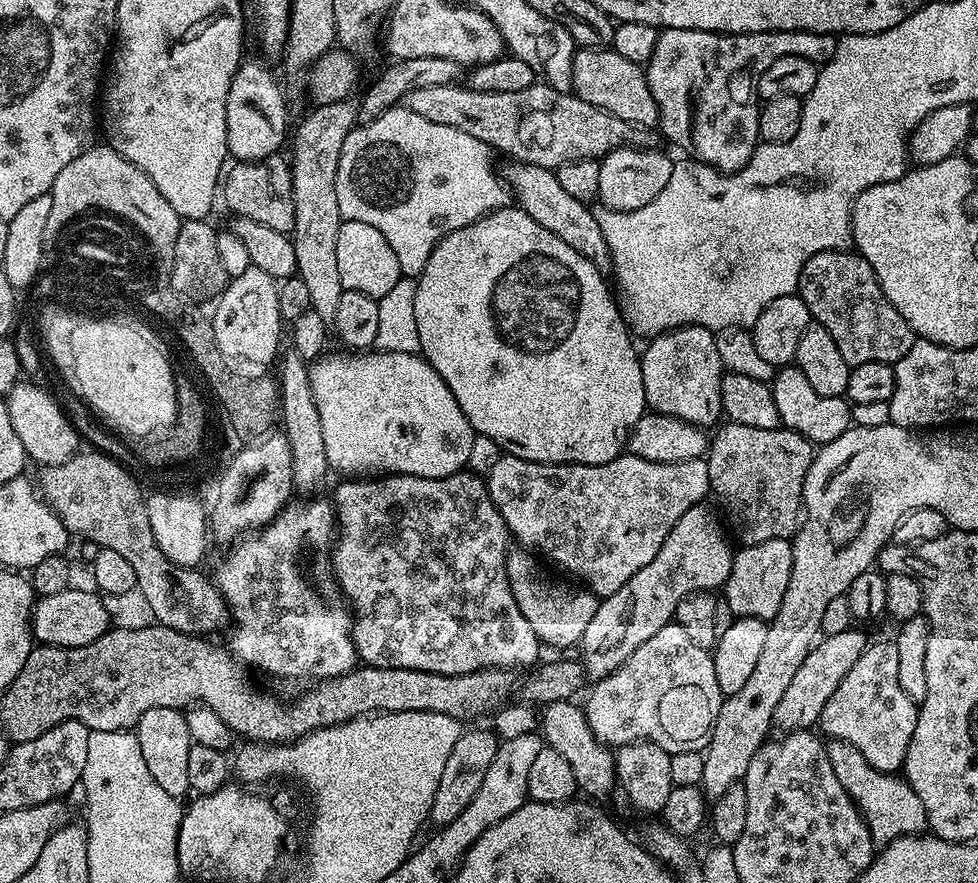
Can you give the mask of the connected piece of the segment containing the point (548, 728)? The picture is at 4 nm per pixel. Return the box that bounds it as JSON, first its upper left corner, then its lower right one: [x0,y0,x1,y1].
[542,700,617,797]

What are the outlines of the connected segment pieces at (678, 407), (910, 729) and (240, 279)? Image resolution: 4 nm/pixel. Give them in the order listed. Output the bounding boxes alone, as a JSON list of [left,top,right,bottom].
[[640,324,725,429],[818,642,917,774],[210,267,282,364]]

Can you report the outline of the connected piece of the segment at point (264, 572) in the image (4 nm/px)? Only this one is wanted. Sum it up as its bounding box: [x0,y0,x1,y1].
[214,499,358,682]

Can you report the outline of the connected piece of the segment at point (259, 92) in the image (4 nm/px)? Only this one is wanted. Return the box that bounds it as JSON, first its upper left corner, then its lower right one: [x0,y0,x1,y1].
[226,59,289,162]

